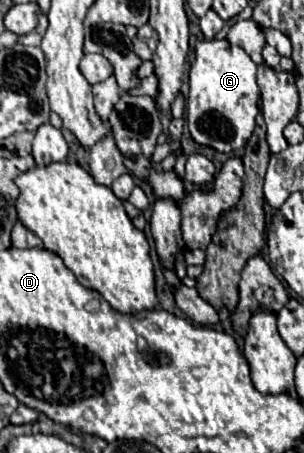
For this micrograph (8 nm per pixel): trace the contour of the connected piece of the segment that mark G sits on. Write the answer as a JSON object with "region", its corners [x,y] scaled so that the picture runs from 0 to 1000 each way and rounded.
{"region":[[[664,88],[645,97],[645,132],[625,146],[618,185],[618,287],[638,313],[737,340],[796,331],[836,291],[855,212],[842,141],[816,119],[783,102],[763,102],[750,88]]]}

